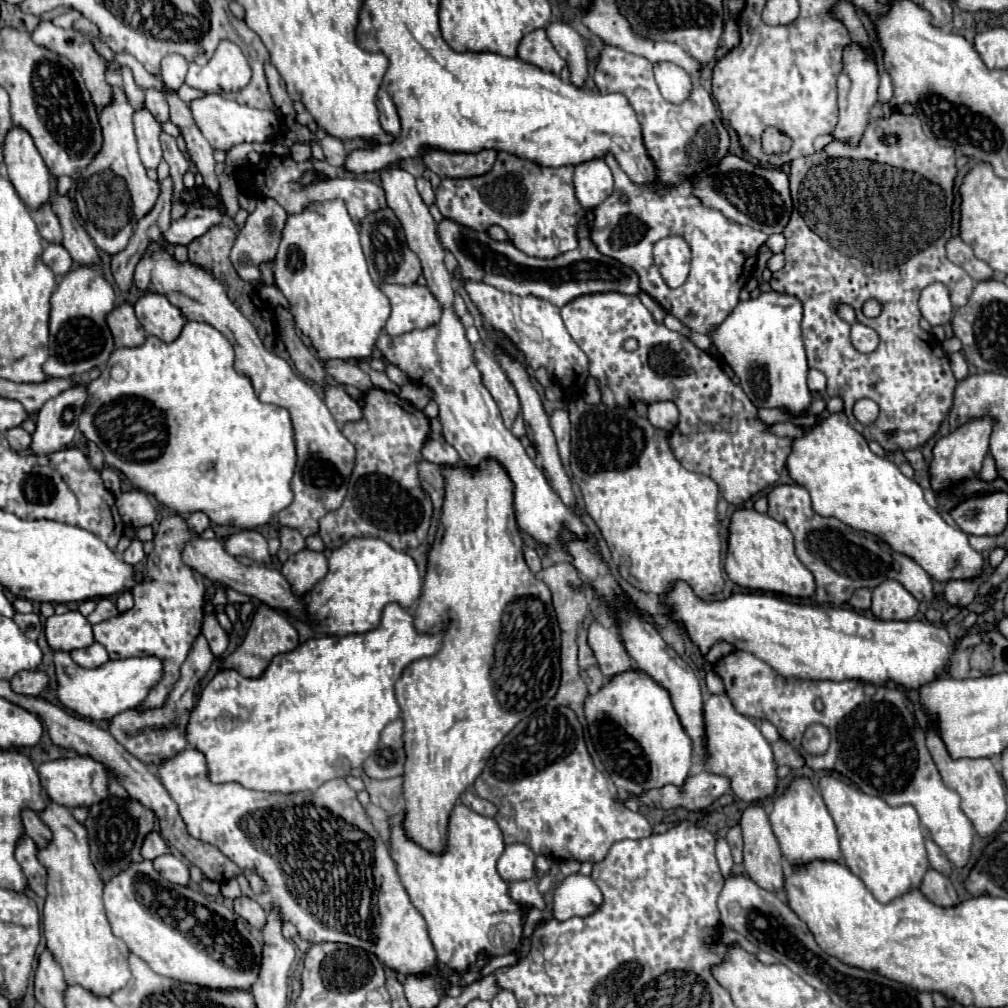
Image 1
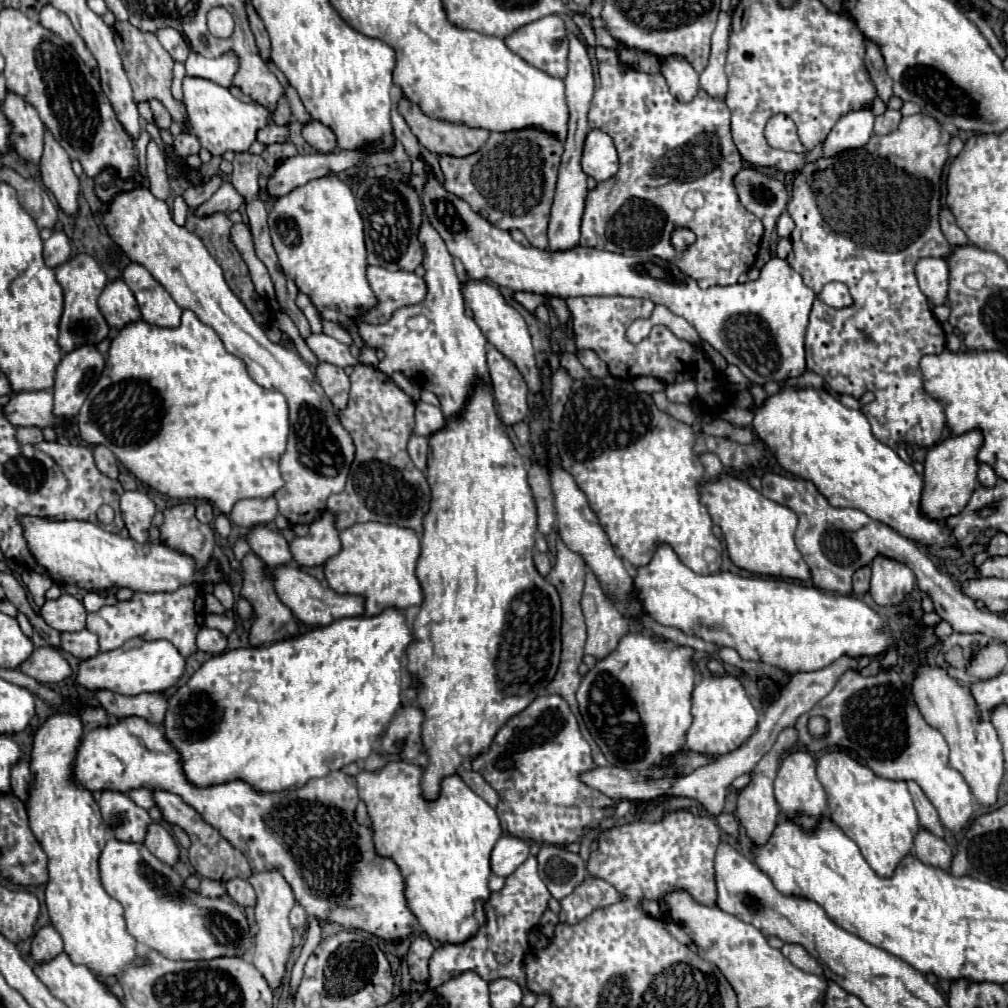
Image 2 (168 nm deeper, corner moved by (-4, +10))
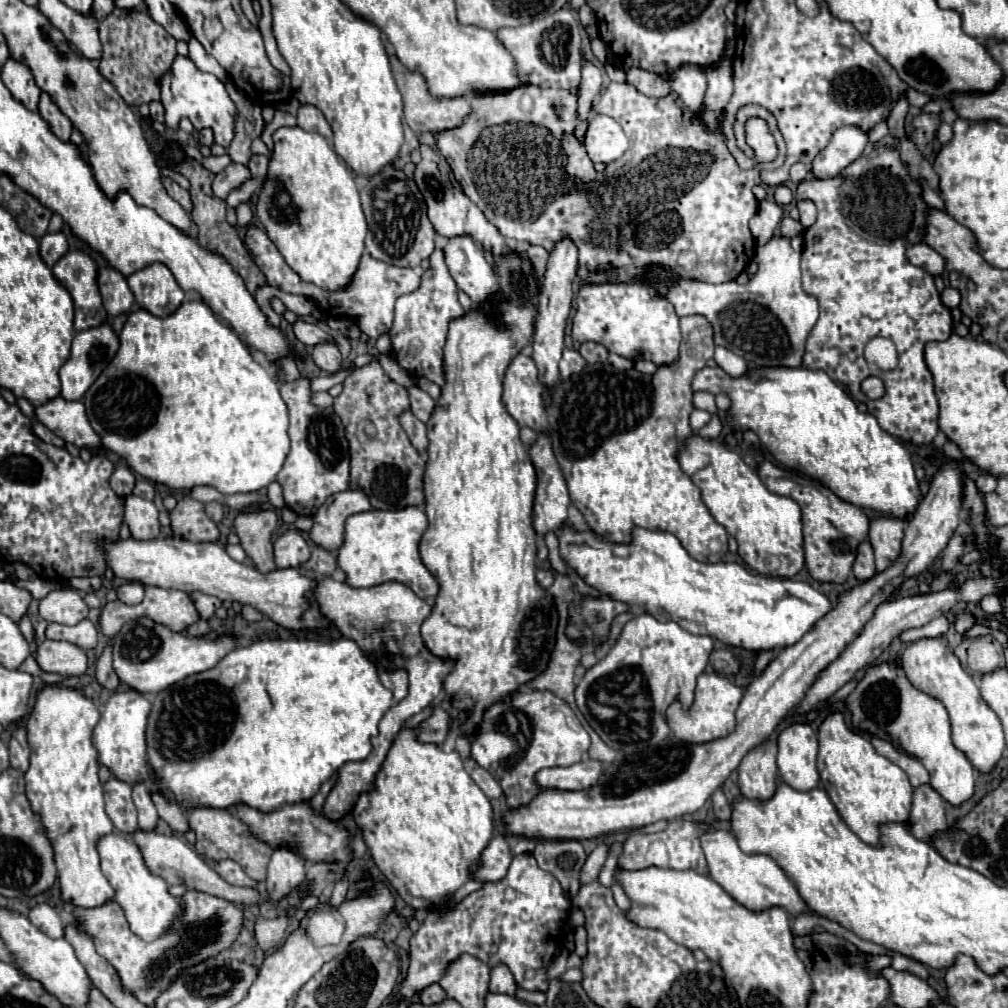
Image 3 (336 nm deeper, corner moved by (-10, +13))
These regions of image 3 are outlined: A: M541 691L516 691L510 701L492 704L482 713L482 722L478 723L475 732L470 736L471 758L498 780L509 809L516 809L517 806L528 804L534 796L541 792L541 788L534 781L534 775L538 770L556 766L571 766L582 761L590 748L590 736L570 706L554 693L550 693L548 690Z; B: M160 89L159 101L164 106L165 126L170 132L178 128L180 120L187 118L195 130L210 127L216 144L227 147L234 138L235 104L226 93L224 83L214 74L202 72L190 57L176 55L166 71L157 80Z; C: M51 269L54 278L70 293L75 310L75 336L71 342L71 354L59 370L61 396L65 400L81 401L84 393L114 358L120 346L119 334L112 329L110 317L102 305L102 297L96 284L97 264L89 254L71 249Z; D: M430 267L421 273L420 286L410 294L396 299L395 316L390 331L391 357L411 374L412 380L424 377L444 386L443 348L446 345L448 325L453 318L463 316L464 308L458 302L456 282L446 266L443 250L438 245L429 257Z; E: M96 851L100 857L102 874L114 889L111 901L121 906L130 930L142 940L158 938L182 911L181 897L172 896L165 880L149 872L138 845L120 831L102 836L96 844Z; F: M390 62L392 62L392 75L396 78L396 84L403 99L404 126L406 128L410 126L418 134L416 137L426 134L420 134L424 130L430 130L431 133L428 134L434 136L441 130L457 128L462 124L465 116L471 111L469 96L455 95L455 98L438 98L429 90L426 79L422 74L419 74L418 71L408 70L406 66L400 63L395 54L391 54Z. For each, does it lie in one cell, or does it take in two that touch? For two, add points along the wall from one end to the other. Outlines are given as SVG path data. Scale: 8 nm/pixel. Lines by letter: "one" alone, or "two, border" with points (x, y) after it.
A: one
B: one
C: two, border (108, 321), (102, 321), (98, 325), (75, 332)
D: one
E: one
F: one

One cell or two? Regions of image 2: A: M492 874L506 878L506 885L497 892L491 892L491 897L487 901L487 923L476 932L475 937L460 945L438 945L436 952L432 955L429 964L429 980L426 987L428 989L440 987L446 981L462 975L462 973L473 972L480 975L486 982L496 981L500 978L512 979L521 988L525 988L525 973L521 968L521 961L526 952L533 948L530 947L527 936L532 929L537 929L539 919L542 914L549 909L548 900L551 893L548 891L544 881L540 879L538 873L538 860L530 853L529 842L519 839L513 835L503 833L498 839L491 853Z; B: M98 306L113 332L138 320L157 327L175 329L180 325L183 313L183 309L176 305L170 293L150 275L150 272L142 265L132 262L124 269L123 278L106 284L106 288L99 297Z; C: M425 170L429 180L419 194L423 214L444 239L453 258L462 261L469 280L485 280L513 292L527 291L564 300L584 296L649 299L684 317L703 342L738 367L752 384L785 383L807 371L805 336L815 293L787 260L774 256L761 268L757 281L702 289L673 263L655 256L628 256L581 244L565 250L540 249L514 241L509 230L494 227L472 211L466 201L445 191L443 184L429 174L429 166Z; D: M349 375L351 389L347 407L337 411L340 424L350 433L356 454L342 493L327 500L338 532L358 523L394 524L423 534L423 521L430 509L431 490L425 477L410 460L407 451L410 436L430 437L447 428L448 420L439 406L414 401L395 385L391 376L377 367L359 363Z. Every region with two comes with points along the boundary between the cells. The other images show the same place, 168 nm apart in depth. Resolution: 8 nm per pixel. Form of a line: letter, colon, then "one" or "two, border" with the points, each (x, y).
A: two, border (531, 855), (518, 867), (506, 878)
B: two, border (123, 278), (123, 281), (133, 294), (141, 319)
C: one
D: two, border (415, 402), (414, 418), (413, 433)

